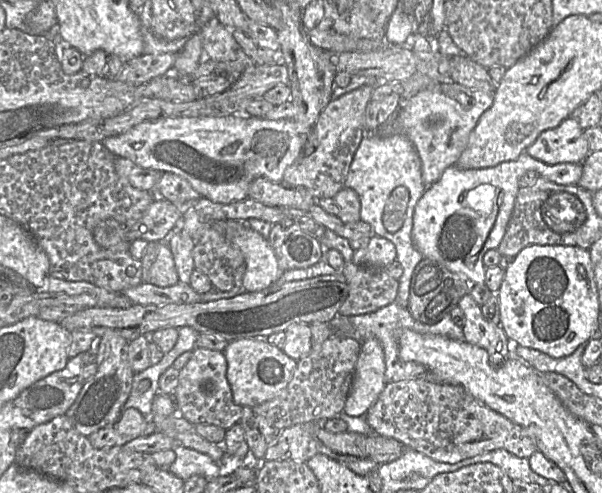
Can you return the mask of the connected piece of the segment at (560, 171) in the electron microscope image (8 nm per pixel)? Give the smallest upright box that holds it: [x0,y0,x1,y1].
[412,151,582,285]

